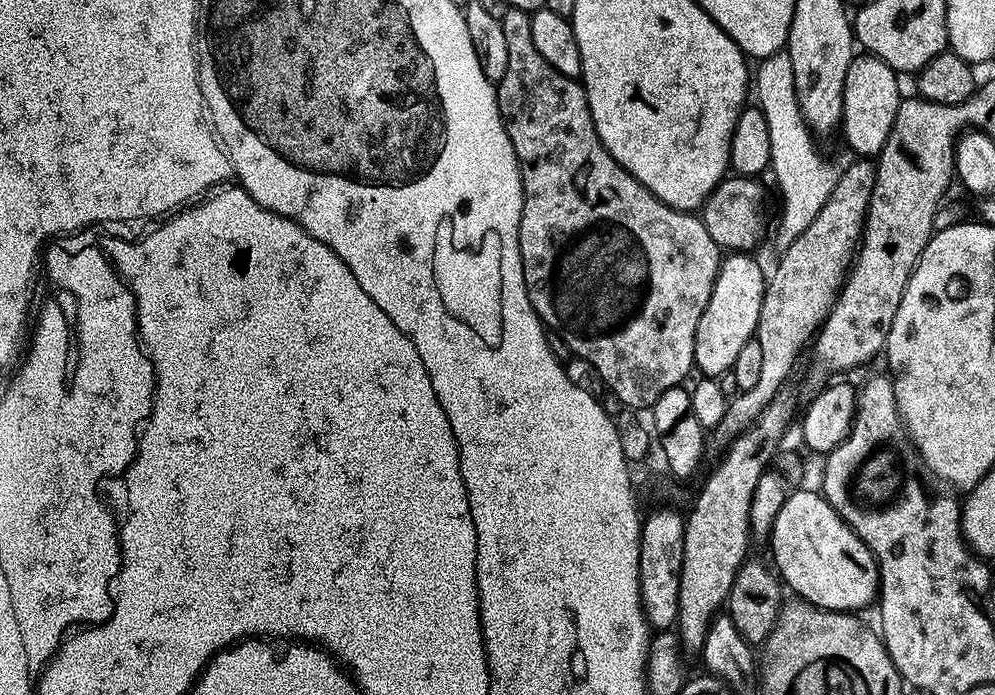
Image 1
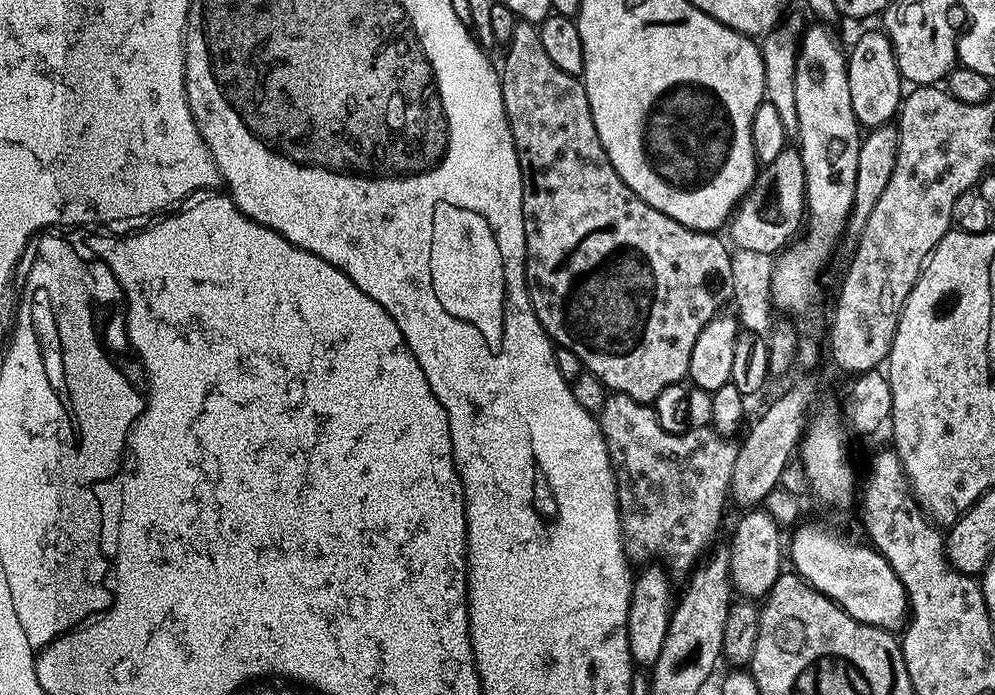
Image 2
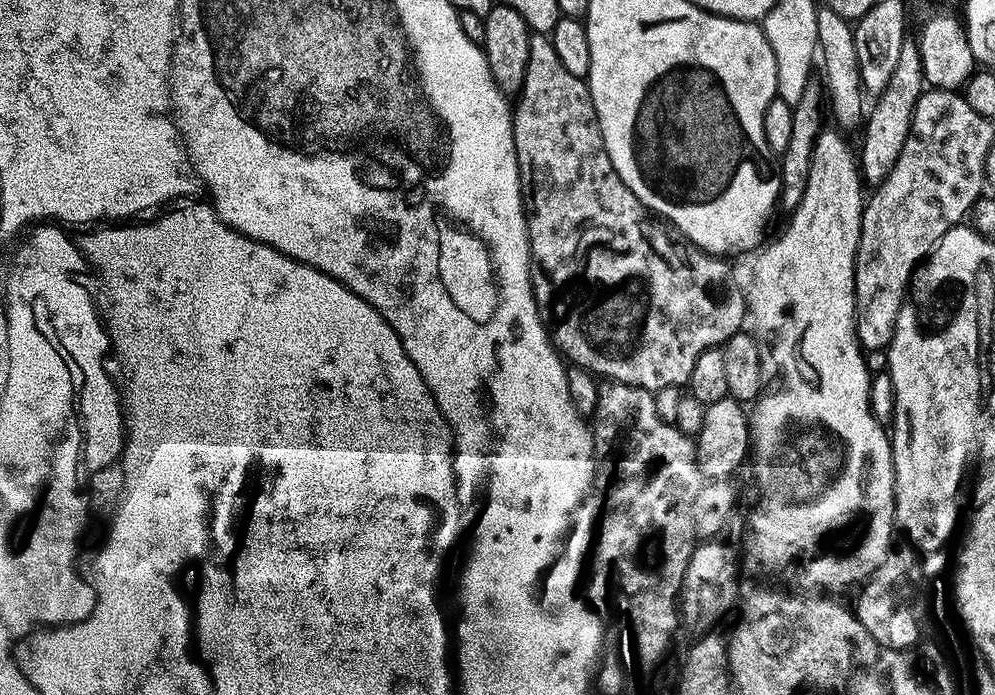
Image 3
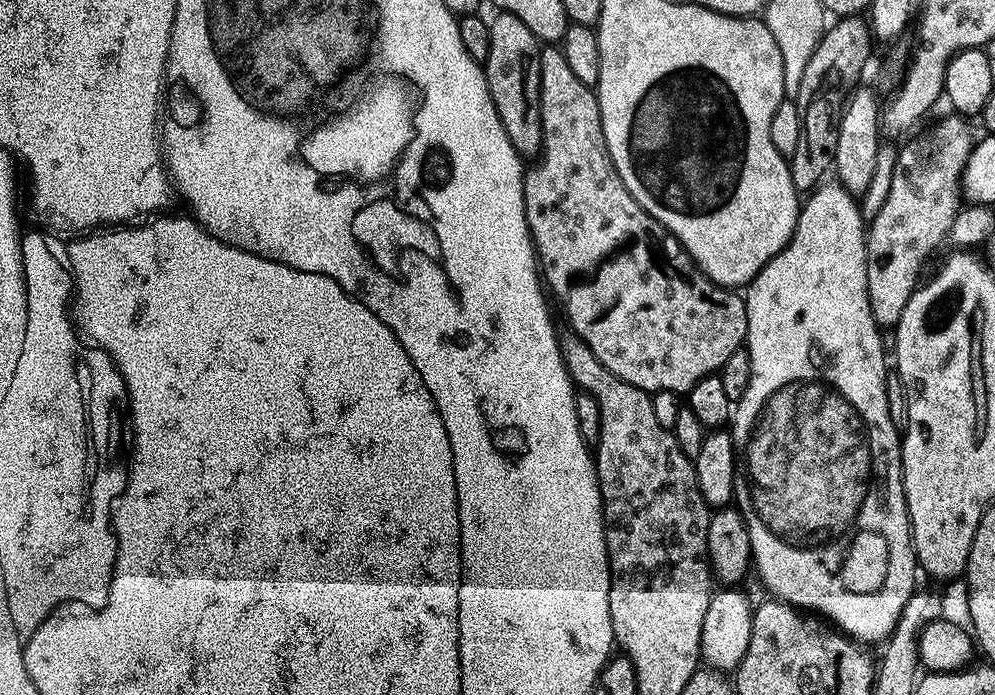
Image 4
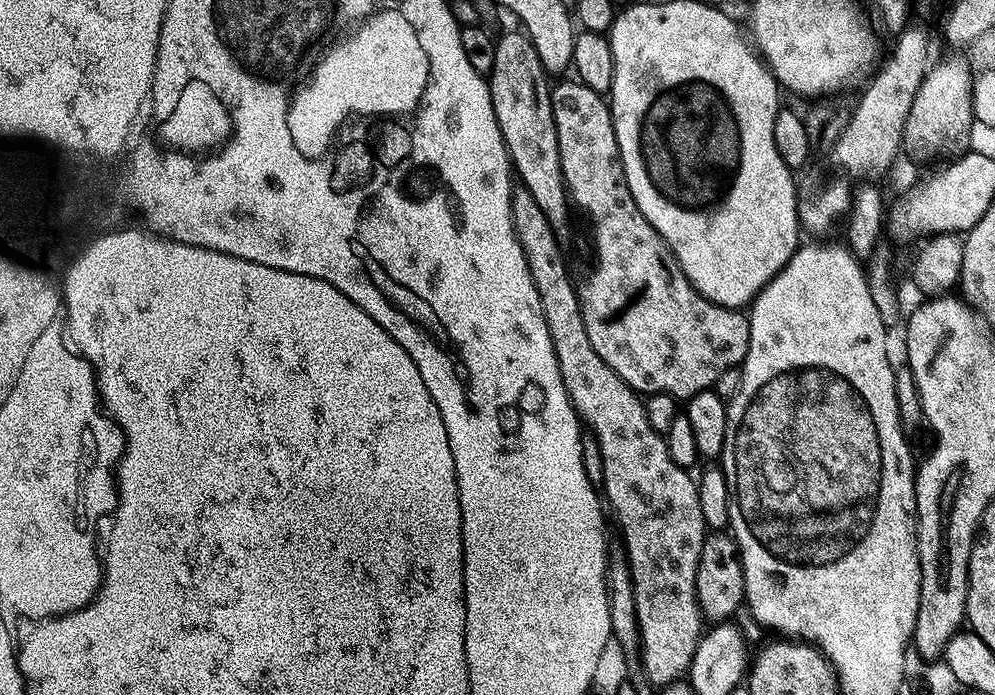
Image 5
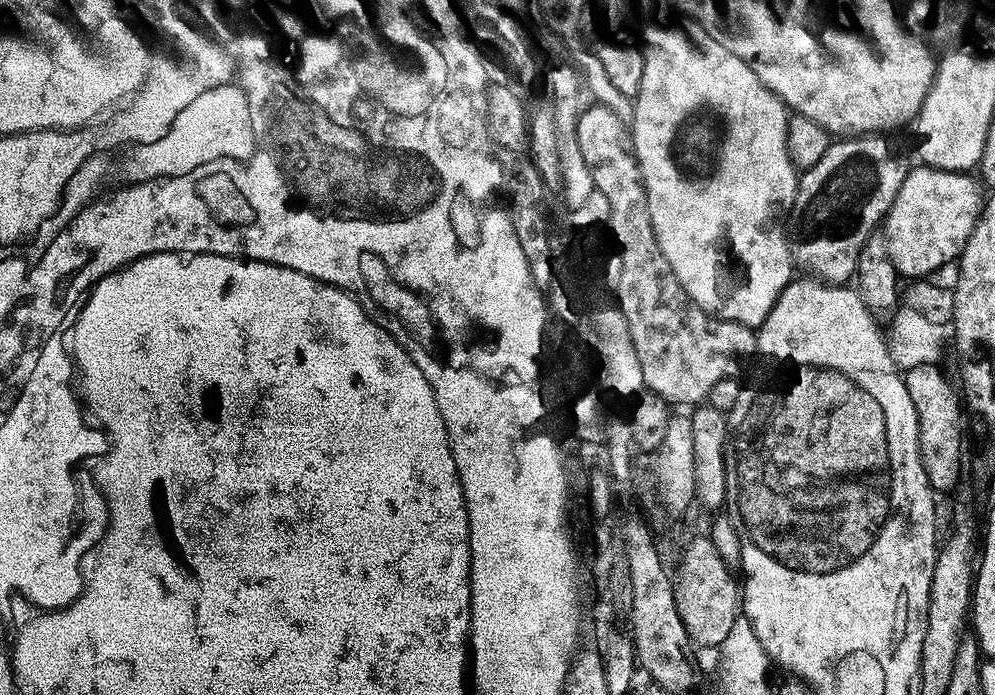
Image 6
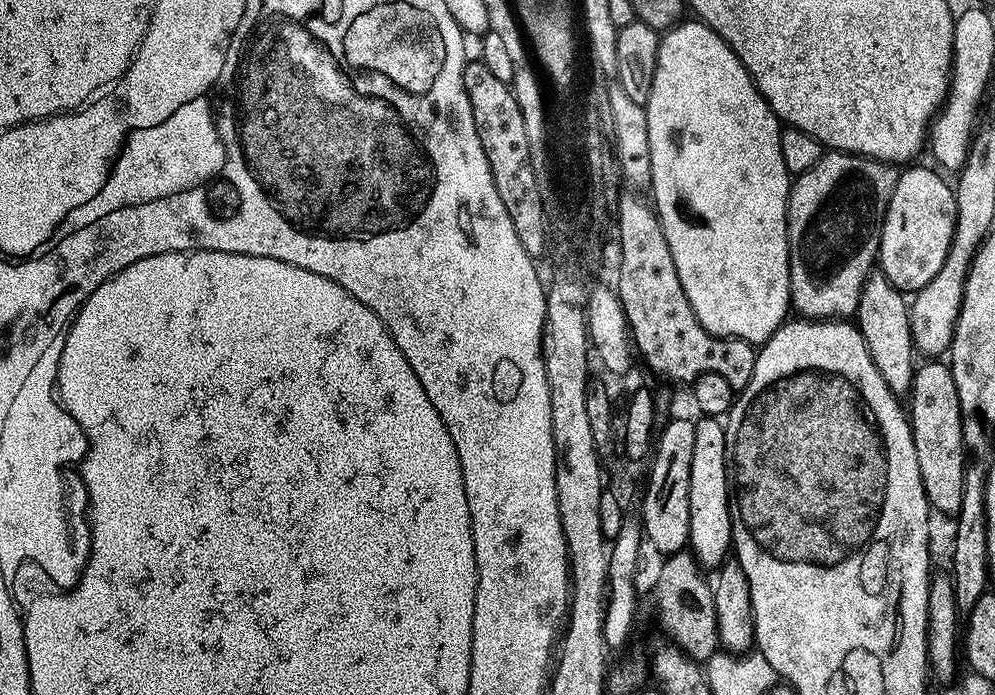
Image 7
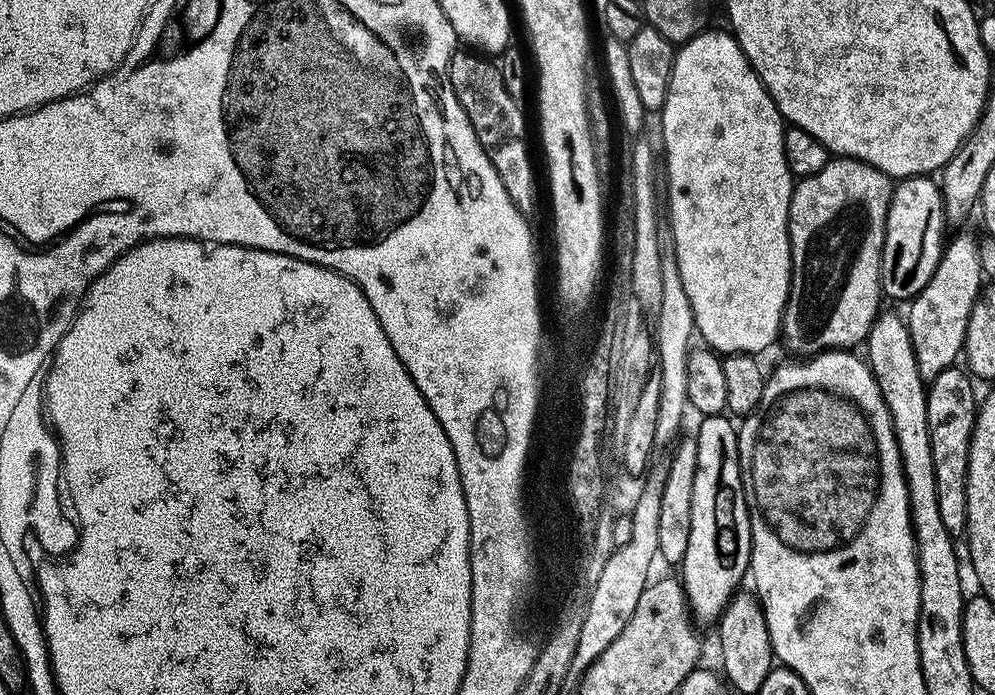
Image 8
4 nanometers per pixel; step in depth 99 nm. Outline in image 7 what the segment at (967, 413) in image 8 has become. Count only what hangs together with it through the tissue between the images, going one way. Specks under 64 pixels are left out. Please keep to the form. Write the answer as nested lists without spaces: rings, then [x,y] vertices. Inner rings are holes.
[[[947,363],[924,364],[917,367],[915,376],[912,377],[912,412],[910,408],[910,423],[912,425],[912,437],[914,438],[914,450],[918,454],[918,474],[922,474],[922,486],[926,490],[926,498],[933,509],[940,512],[959,513],[962,506],[962,490],[964,489],[964,462],[966,449],[962,436],[964,415],[960,409],[958,400],[958,386],[954,382],[954,374]]]

